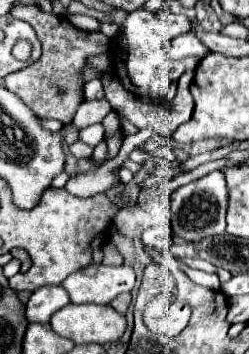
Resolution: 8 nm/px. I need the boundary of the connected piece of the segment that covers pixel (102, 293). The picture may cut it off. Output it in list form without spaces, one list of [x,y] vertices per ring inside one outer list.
[[[92,263],[88,267],[70,273],[62,287],[68,291],[72,303],[100,303],[108,305],[120,293],[132,291],[134,269],[128,265],[108,267]]]

